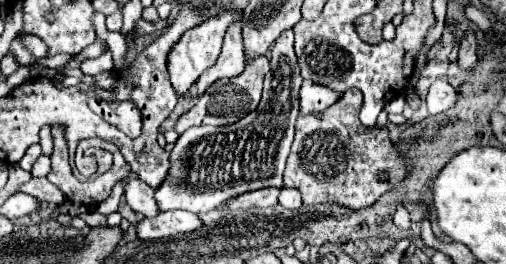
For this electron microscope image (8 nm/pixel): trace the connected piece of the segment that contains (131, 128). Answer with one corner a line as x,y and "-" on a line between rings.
90,98
90,108
114,124
118,130
122,130
130,138
138,138
142,132
142,114
132,102
120,102
120,104
108,104
100,98

